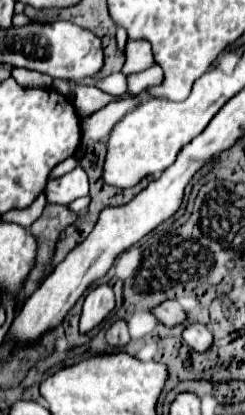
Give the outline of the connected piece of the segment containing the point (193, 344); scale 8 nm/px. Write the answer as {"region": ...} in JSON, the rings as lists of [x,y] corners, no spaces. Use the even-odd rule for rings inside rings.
{"region":[[[189,323],[187,329],[183,331],[183,339],[197,353],[207,353],[207,349],[211,349],[211,345],[213,345],[211,331],[205,325],[201,325],[201,323]]]}

